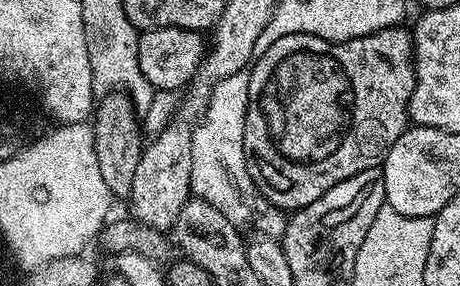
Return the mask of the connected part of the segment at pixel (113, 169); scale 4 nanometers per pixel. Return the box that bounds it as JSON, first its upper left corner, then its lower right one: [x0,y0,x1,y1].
[91,91,143,198]

